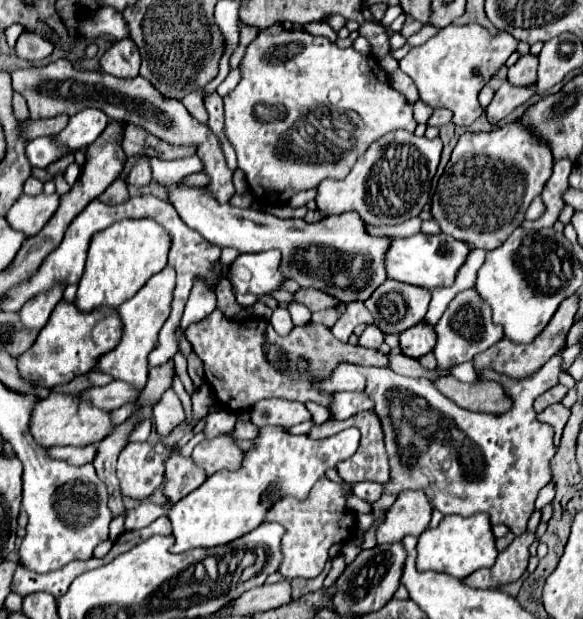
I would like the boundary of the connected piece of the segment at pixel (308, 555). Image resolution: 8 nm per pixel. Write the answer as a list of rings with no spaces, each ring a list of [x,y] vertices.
[[[321,478],[309,492],[305,500],[297,500],[293,496],[281,496],[267,512],[263,522],[279,522],[285,528],[285,536],[281,540],[281,566],[279,572],[283,578],[315,578],[323,572],[323,566],[329,558],[329,548],[333,544],[349,542],[355,536],[355,514],[347,506],[349,492]]]

